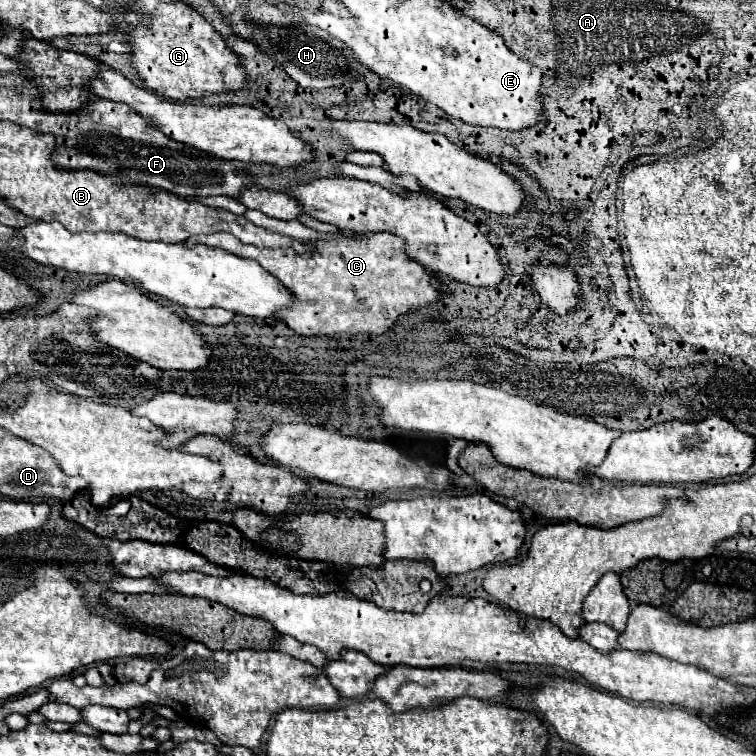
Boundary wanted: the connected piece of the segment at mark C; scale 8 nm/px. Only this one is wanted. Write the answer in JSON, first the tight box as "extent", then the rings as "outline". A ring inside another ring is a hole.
{"extent":[182,234,438,336],"outline":[[[352,234],[330,240],[316,240],[310,246],[314,252],[296,254],[294,248],[254,248],[244,246],[234,236],[200,236],[188,238],[182,246],[204,244],[210,248],[228,250],[240,258],[256,260],[272,272],[292,294],[292,304],[278,310],[274,318],[282,320],[290,330],[304,336],[334,336],[374,332],[382,334],[400,314],[418,310],[438,298],[438,286],[432,272],[410,260],[404,252],[404,242],[394,234]]]}

